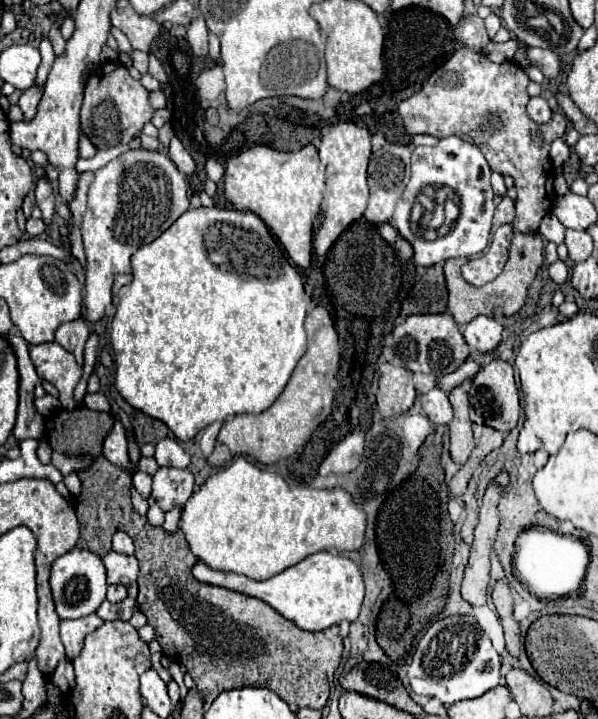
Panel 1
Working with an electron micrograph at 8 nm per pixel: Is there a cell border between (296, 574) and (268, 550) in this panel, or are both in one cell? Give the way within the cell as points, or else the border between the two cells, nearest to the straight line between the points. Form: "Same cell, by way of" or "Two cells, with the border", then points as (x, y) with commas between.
Two cells, with the border (262, 581), (270, 579), (273, 575), (281, 573), (283, 569), (303, 561), (305, 557), (309, 557), (309, 555), (314, 553)

